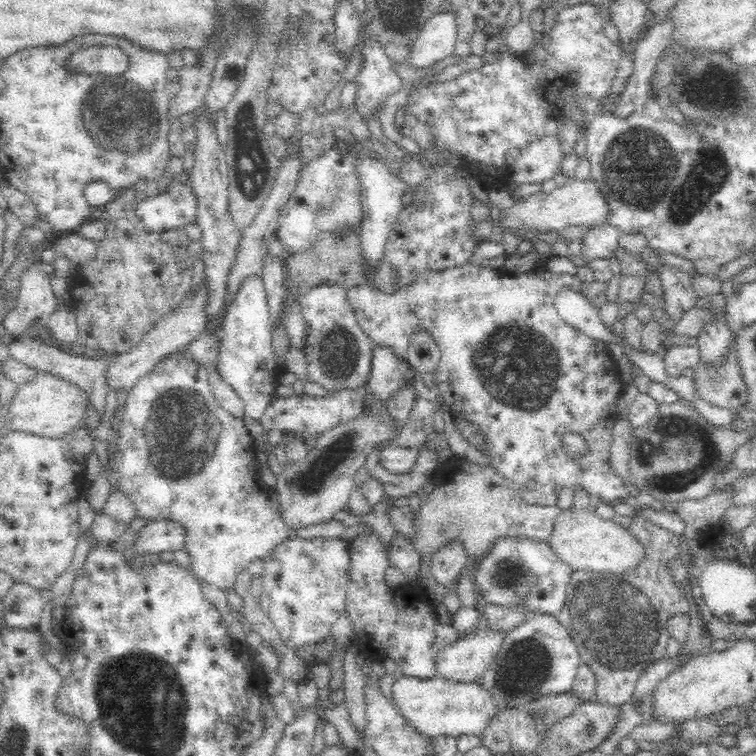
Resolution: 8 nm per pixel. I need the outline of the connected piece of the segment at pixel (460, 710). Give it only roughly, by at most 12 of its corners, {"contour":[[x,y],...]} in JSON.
{"contour":[[402,676],[392,705],[422,736],[478,734],[498,708],[478,683]]}

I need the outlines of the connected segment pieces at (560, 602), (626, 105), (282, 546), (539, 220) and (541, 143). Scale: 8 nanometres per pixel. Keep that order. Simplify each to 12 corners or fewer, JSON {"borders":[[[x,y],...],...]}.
{"borders":[[[498,538],[471,562],[480,605],[554,617],[572,568],[548,542]],[[654,25],[636,46],[633,73],[612,117],[644,112],[672,25]],[[286,538],[262,559],[262,612],[290,648],[330,637],[348,543]],[[593,176],[573,178],[502,213],[513,232],[570,233],[609,222]],[[556,136],[534,140],[516,161],[511,179],[535,185],[555,178],[564,154]]]}

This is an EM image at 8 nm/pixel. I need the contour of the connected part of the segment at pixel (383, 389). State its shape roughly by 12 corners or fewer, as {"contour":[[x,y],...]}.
{"contour":[[375,345],[371,378],[361,393],[385,402],[403,382],[404,360]]}

